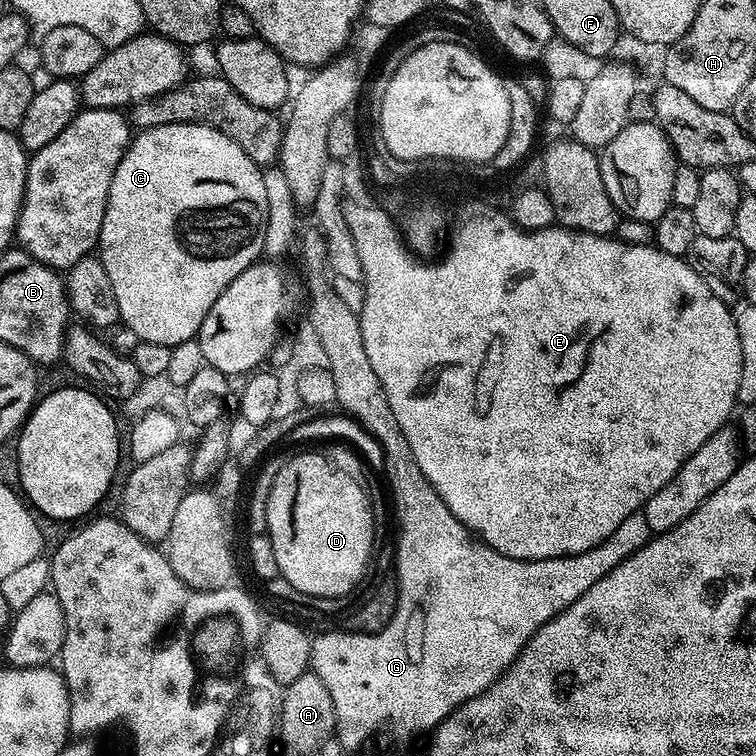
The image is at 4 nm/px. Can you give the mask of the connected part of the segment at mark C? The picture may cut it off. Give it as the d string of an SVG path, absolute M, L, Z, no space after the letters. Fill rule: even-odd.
M175 124L174 126L158 126L157 128L145 128L133 135L128 149L124 151L122 162L118 162L118 170L114 170L114 178L110 182L110 194L106 214L102 218L102 230L100 231L100 243L98 245L98 259L110 278L110 287L114 290L114 298L118 298L118 314L120 324L128 327L133 332L136 340L146 342L158 342L159 344L174 345L178 342L197 339L200 335L200 327L210 314L210 306L218 302L222 290L242 274L251 264L261 259L264 251L264 239L267 226L267 202L266 194L270 190L270 184L264 181L261 165L249 158L246 150L238 146L226 134L214 130L205 124Z

